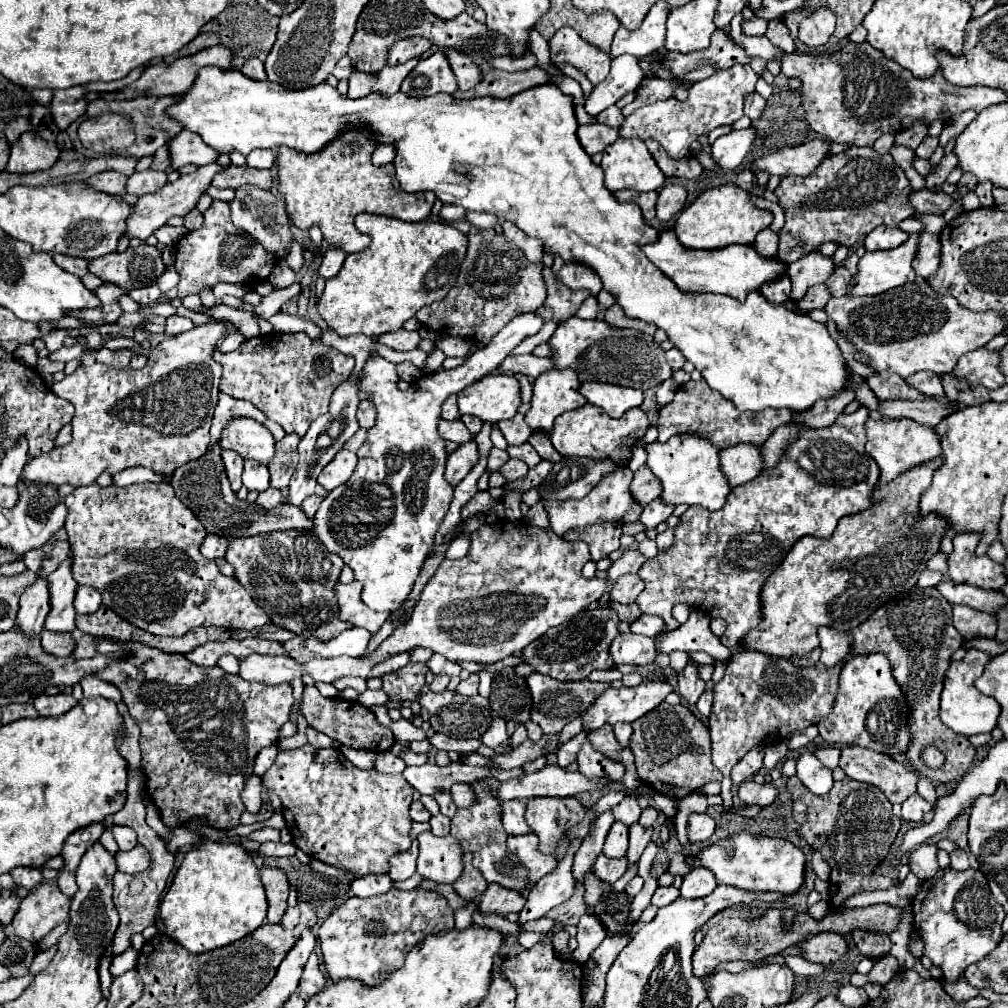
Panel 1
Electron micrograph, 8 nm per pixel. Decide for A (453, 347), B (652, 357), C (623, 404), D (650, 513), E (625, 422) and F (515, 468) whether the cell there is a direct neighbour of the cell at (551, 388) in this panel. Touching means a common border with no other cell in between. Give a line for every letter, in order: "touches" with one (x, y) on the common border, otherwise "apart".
A: apart
B: touches (572, 369)
C: touches (581, 393)
D: apart
E: touches (565, 412)
F: apart

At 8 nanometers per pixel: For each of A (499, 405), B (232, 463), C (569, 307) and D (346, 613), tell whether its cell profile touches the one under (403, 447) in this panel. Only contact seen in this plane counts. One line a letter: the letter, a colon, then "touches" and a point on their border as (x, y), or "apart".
A: touches (472, 384)
B: apart
C: touches (539, 316)
D: touches (364, 600)

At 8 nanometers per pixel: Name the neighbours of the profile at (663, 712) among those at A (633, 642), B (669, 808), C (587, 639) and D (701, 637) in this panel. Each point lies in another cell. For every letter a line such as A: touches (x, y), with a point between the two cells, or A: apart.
A: apart
B: touches (666, 796)
C: apart
D: apart

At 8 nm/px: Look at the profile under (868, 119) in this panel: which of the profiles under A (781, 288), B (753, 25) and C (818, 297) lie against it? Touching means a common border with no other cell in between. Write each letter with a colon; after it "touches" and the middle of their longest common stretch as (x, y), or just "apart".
A: apart
B: touches (746, 34)
C: apart

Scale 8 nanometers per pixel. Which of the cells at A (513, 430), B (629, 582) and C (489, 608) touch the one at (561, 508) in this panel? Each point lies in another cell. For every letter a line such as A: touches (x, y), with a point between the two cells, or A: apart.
A: apart
B: apart
C: touches (555, 533)

